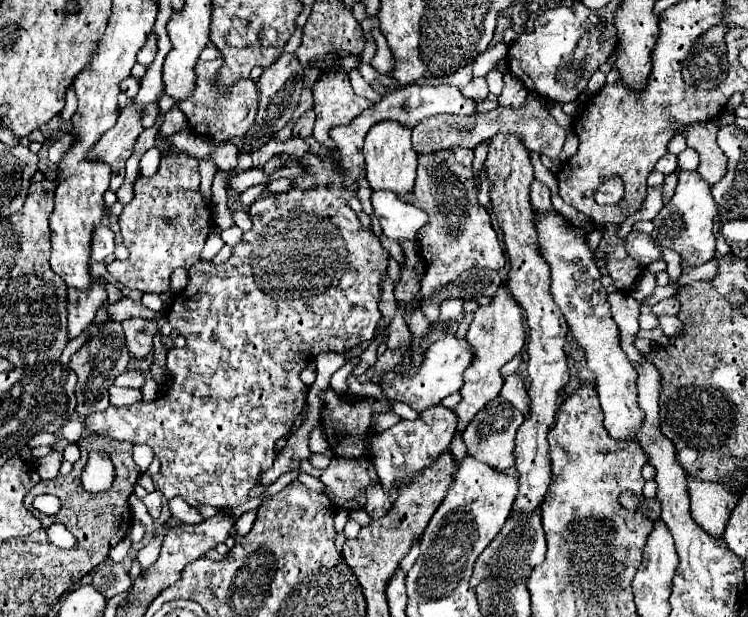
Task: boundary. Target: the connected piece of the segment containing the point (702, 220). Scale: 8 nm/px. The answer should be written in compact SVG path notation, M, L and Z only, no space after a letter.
M681 172L673 200L667 206L663 206L657 218L653 220L655 222L653 238L657 240L659 246L671 248L677 254L681 254L683 268L701 266L713 260L715 256L715 236L713 236L715 208L717 204L711 196L709 184L697 172Z

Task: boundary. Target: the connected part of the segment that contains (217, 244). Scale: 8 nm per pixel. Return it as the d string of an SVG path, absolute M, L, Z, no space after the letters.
M209 236L209 240L205 242L205 248L201 252L201 260L211 260L219 250L223 248L223 240L219 236Z

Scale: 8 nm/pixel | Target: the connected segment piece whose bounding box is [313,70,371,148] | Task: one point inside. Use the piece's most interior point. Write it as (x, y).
(336, 104)

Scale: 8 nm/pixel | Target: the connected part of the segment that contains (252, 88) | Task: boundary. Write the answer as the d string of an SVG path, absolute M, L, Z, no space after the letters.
M221 58L211 60L211 62L203 62L201 60L197 64L197 88L195 88L195 92L193 92L193 96L189 100L185 100L185 102L179 104L179 108L187 116L189 126L197 134L207 136L207 138L213 138L219 144L223 144L223 142L227 142L227 140L231 140L235 136L245 134L253 126L255 112L257 112L257 84L251 78L239 80L235 84L235 88L231 88L229 94L219 94L215 90L213 80L217 78L217 72L219 72L221 64L223 64Z

